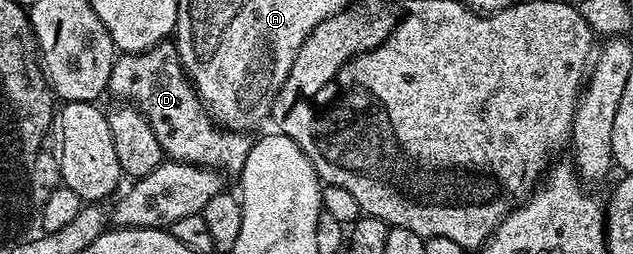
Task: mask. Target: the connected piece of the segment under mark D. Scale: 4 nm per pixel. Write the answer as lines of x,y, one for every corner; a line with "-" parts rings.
160,43
140,53
116,56
107,93
120,102
134,105
141,115
145,115
149,127
153,127
153,135
157,135
157,143
161,143
170,160
201,165
223,175
242,173
245,159
249,159
252,138
247,138
250,136
246,132
224,131
208,116
191,78
183,71
174,44

